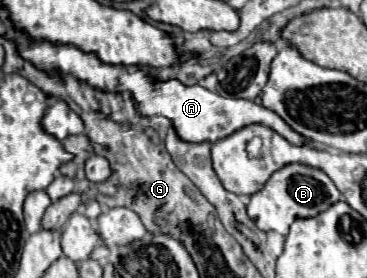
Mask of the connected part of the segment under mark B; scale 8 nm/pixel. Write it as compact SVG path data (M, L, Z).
M287 164L281 170L277 170L269 182L263 186L263 190L255 192L247 204L247 214L263 232L279 232L283 236L289 234L289 226L297 218L315 218L317 214L325 212L329 206L341 200L341 192L335 188L331 178L313 166L305 164Z

